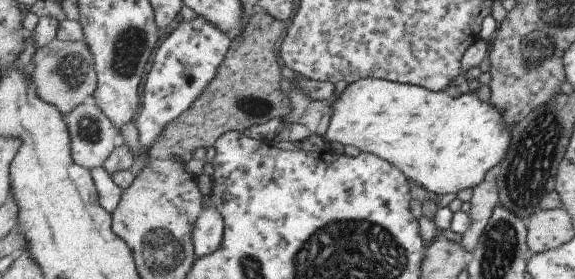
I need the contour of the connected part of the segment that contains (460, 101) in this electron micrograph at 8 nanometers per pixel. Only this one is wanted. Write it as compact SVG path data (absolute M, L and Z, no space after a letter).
M365 78L353 82L343 93L334 101L331 106L331 122L325 140L327 143L342 143L345 145L355 145L361 152L371 152L379 157L395 164L409 179L419 181L428 190L431 190L438 197L444 194L456 194L467 187L475 189L480 183L483 183L489 177L491 170L498 169L499 165L505 161L507 153L511 147L511 141L514 137L514 127L516 124L511 124L505 119L505 116L496 108L493 103L484 103L479 99L476 93L467 93L459 97L451 97L447 91L436 92L427 89L423 86L415 84L402 84L401 82L392 82L381 78Z

